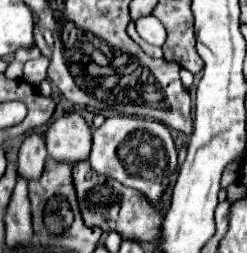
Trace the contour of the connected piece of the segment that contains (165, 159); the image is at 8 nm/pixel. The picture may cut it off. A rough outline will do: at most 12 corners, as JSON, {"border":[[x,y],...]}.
{"border":[[117,115],[94,130],[98,174],[156,204],[176,172],[162,122]]}

